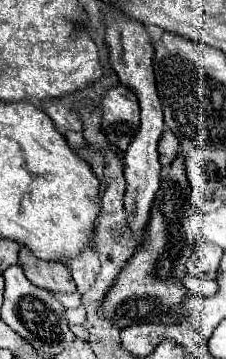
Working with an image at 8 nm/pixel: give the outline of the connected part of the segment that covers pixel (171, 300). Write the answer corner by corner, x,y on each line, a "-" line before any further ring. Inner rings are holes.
179,151
177,159
169,167
171,171
161,179
161,189
155,195
151,207
151,221
147,227
145,251
137,251
127,267
117,277
115,285
109,289
103,301
105,317
115,317
119,327
129,327
133,323
181,323
187,319
181,313
181,303
187,297
183,287
185,261
193,255
195,239
185,231
185,221
189,217
189,181
185,175
185,155

